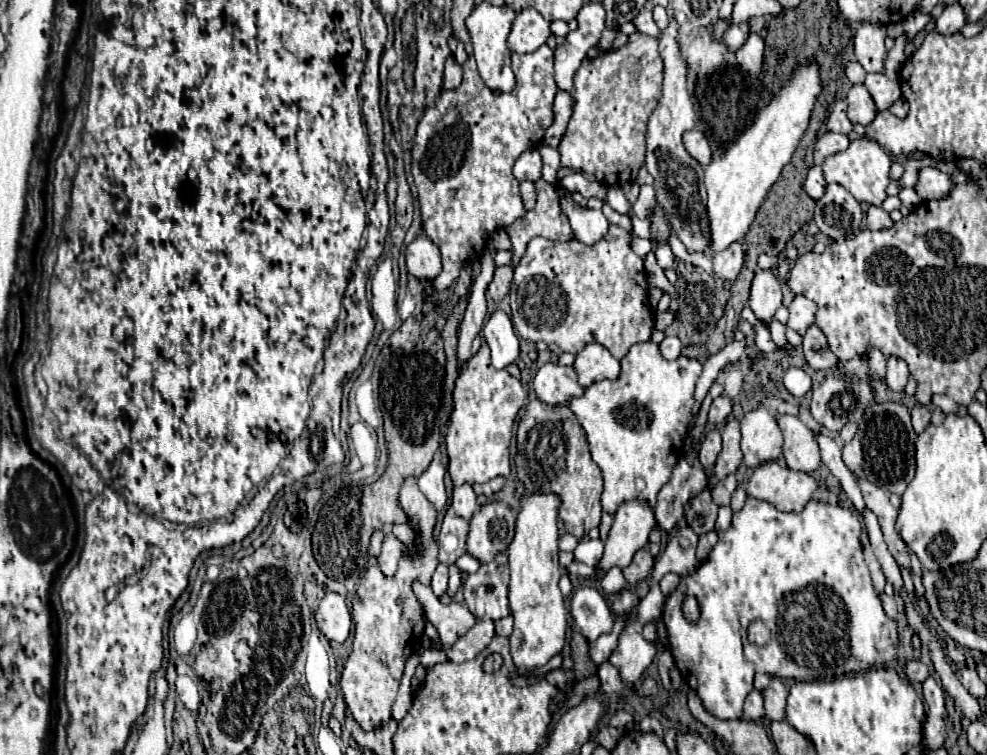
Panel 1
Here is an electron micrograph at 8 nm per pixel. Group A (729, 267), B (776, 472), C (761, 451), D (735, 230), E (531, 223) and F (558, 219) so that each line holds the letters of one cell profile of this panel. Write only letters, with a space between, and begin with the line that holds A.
A
B
C
D
E F

